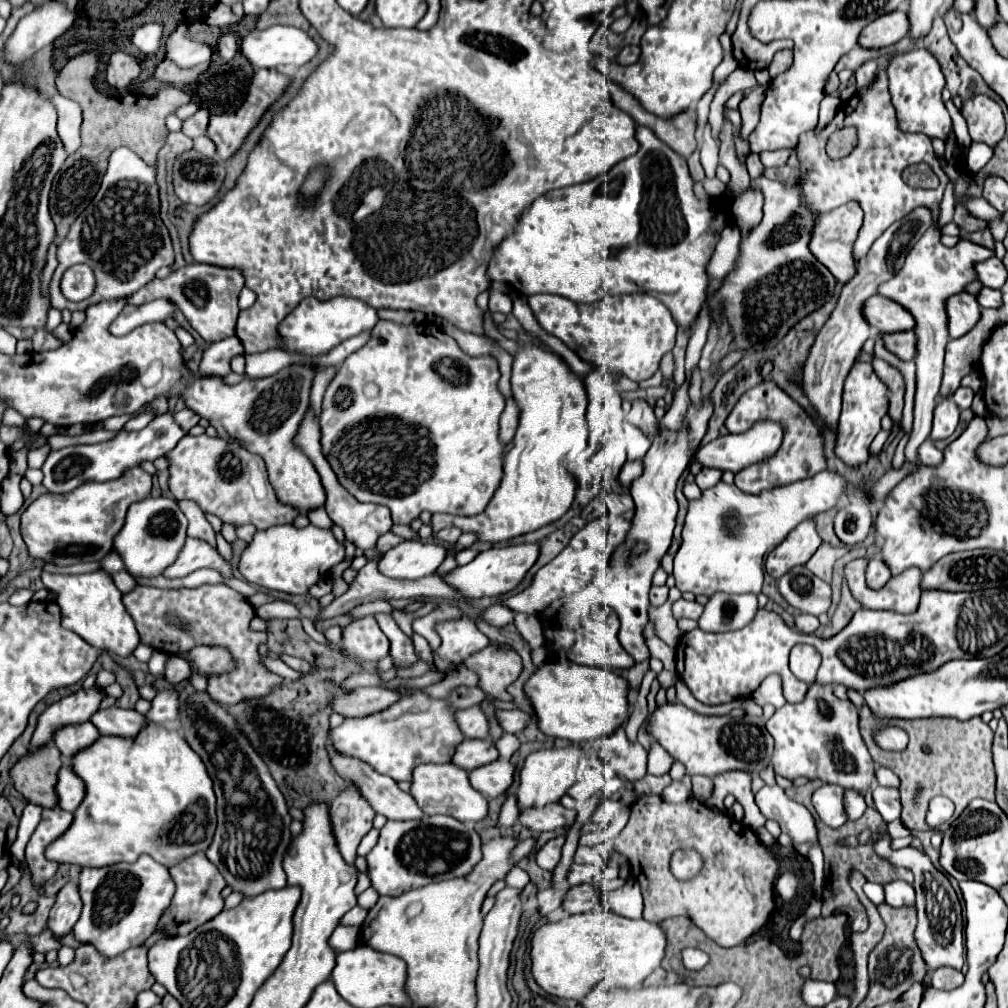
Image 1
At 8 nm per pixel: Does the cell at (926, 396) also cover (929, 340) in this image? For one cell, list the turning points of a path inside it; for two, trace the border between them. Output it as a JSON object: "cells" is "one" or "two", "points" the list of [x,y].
{"cells":"one","points":[[926,369]]}

